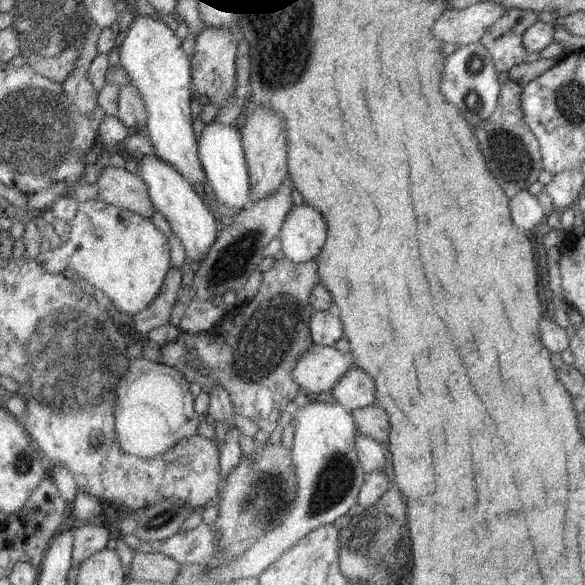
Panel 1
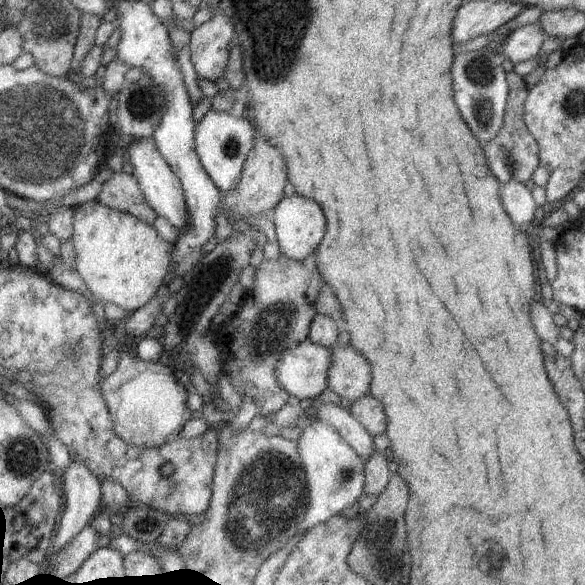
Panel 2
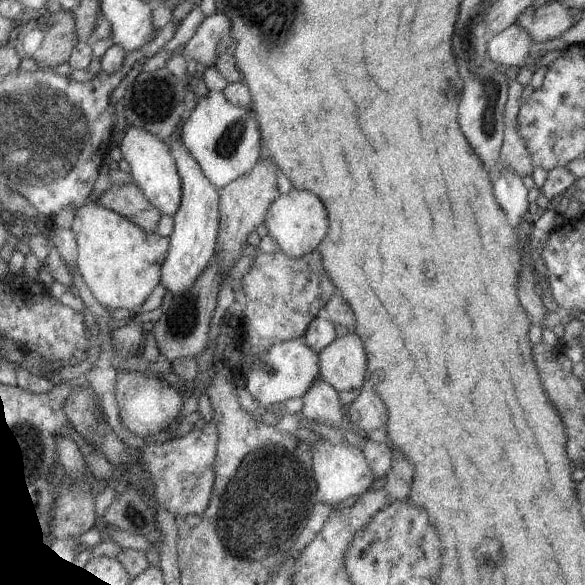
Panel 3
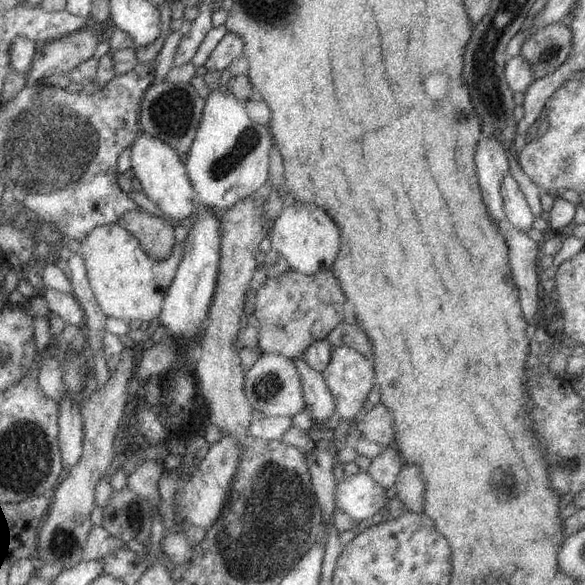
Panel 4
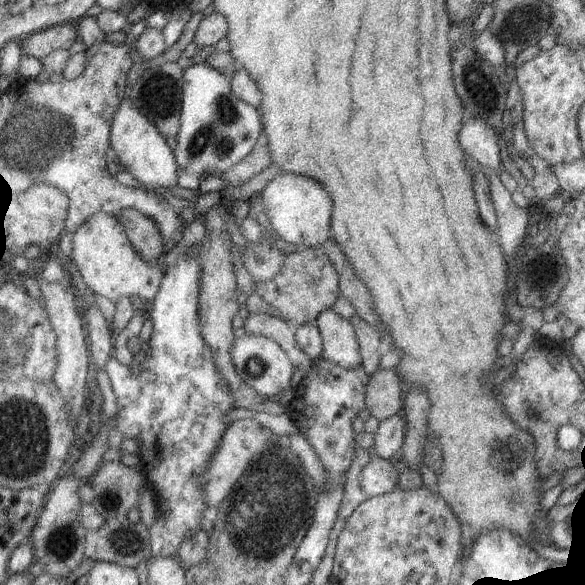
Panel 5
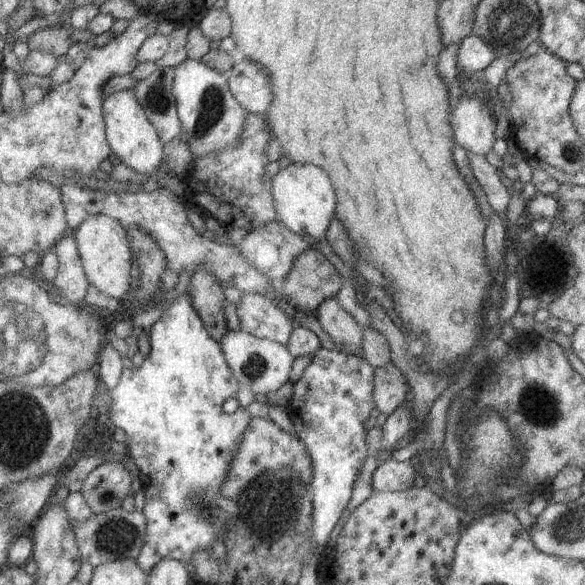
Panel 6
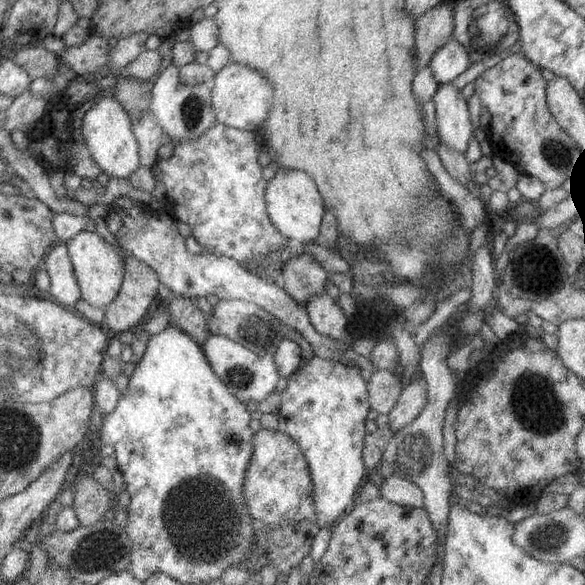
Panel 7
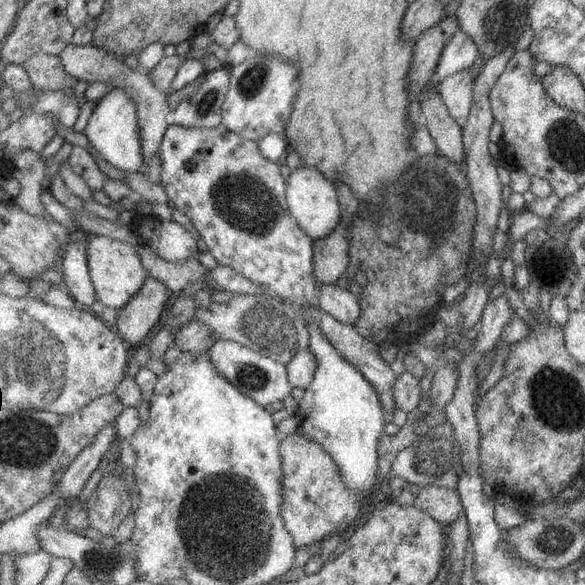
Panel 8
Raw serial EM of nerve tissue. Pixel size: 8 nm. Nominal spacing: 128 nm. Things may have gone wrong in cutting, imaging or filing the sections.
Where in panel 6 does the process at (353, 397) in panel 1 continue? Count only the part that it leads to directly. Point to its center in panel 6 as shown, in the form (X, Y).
(337, 323)

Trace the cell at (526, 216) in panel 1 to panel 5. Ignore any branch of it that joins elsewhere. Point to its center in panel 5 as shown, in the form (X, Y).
(479, 139)

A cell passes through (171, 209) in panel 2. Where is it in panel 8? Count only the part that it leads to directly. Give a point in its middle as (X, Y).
(113, 129)

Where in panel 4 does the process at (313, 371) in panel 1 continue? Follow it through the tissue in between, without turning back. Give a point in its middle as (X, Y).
(273, 387)

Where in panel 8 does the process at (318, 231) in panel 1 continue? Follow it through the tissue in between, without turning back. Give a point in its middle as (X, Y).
(313, 202)

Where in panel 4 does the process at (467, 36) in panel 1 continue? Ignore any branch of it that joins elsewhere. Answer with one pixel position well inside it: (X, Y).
(559, 7)

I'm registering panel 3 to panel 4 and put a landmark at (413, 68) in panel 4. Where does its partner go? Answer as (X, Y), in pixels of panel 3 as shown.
(397, 44)

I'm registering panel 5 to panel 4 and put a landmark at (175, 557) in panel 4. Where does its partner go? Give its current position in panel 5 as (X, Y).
(176, 540)

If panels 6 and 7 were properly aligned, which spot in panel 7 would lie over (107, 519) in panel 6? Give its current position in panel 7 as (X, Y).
(102, 535)

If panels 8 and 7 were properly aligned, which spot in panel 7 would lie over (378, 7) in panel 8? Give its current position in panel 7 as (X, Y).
(367, 4)

